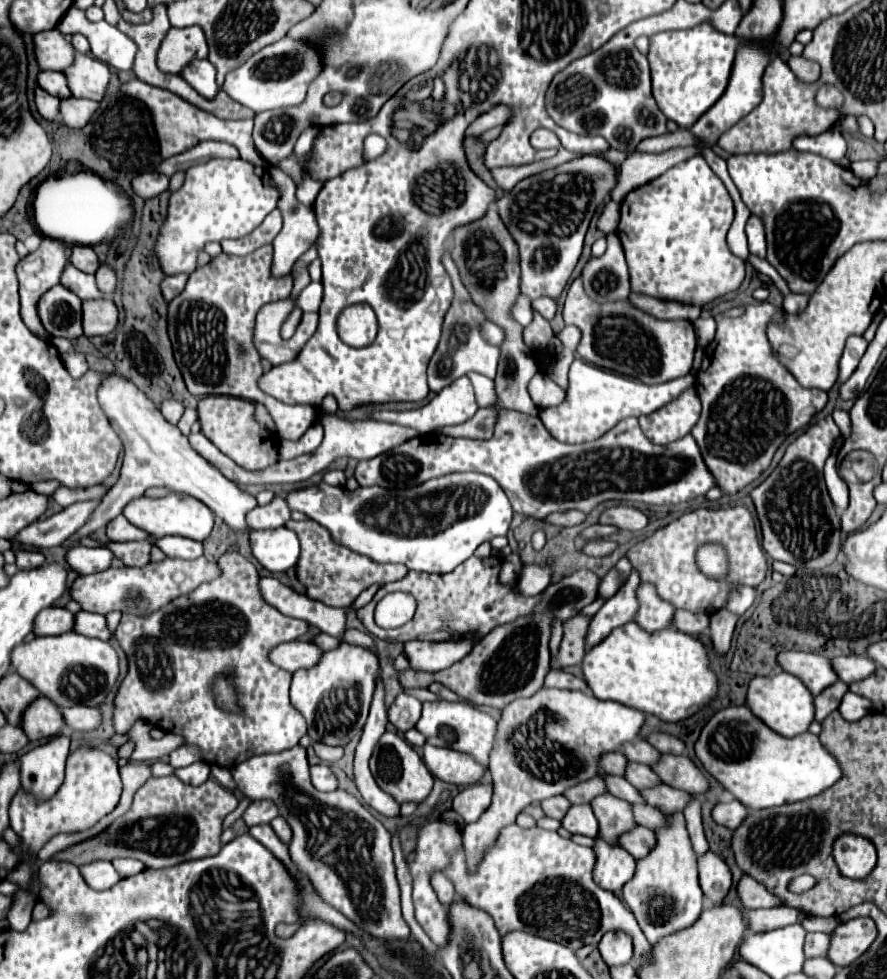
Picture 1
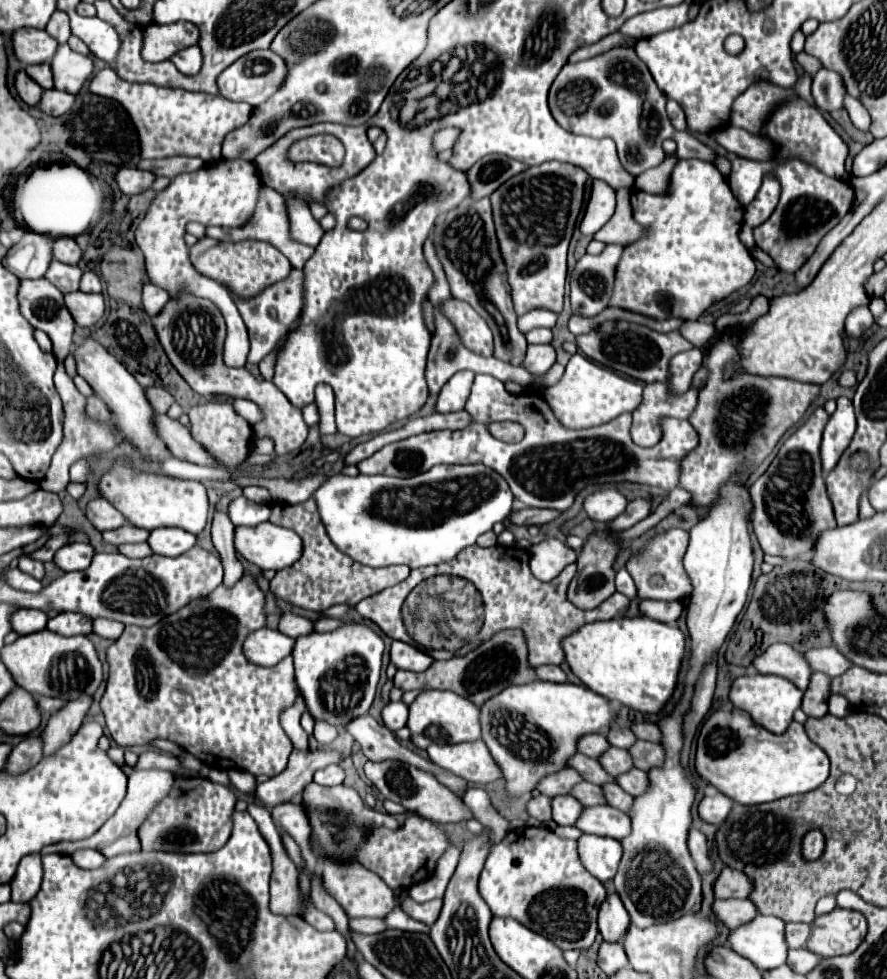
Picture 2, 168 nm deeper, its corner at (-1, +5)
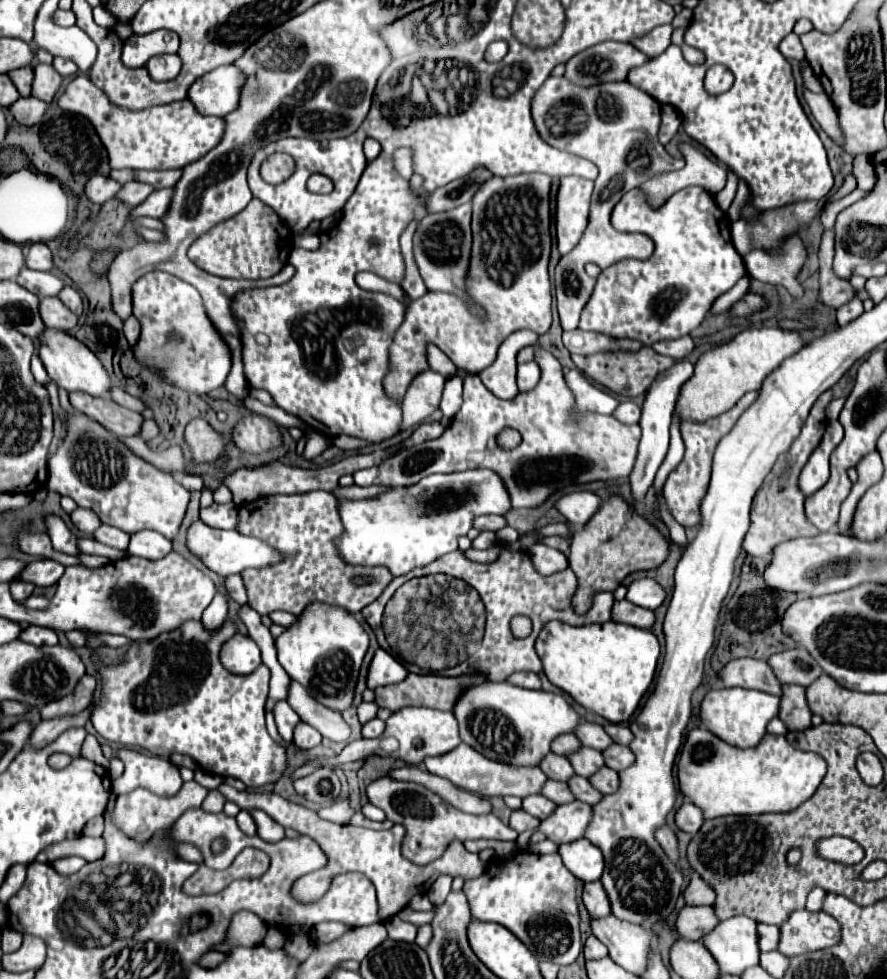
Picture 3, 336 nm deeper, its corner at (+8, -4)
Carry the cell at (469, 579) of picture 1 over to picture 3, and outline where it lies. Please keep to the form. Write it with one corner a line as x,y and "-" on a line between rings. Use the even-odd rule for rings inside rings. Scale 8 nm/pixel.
460,549
454,553
444,555
442,559
436,559
434,563
430,563
430,567
426,569
418,569
412,571
410,575
402,575
402,577
394,577
394,581
390,583
390,587
386,587
384,595
380,595
374,603
370,603
368,607
362,609
362,615
366,619
366,623
372,627
372,631
376,633
376,639
380,643
382,649
390,651
386,639
384,639
384,631
382,631
382,613
386,603
390,601
390,597
394,595
394,591
398,587
402,587
406,581
414,579
414,577
424,577
424,575
434,575
434,573
446,573
450,577
458,577
462,581
466,581
468,585
472,585
478,593
480,599
484,601
486,607
486,631
484,631
484,639
482,639
482,647
478,651
478,661
474,665
476,671
482,671
490,681
506,681
512,673
516,671
532,671
532,673
540,673
542,671
542,661
534,649
534,643
538,639
538,633
542,631
542,627
548,621
562,621
568,625
588,625
588,623
606,623
612,619
612,605
614,605
614,595
612,593
598,593
594,597
594,605
586,615
574,615
572,607
570,607
570,599
576,591
576,575
572,573
572,569
554,573
550,577
540,577
534,567
532,561
526,553
512,553
512,551
502,551
502,555
494,561
494,563
476,563
470,561
-
514,615
526,615
532,619
534,631
530,637
526,639
516,639
510,633
510,619

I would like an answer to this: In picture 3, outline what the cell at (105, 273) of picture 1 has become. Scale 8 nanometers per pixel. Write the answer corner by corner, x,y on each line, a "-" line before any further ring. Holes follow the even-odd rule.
64,287
64,291
60,291
60,301
66,303
74,313
82,315
82,295
80,295
78,289

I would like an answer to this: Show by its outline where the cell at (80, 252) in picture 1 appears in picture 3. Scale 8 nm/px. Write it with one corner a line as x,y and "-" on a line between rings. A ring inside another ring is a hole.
44,243
30,245
26,265
36,271
50,271
54,267
54,261
52,261
52,251
48,249
48,245
44,245

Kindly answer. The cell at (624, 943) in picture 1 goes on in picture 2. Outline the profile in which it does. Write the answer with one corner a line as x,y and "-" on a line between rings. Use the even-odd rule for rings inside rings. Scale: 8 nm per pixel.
607,894
603,906
599,908
597,922
599,922
599,932
607,942
619,942
623,938
631,920
617,894

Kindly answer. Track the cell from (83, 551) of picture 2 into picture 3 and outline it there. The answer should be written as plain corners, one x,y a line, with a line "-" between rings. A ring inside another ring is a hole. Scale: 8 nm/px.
34,559
26,565
26,571
22,571
20,579
30,579
30,583
50,587
58,583
58,579
64,575
64,565
56,563
52,559

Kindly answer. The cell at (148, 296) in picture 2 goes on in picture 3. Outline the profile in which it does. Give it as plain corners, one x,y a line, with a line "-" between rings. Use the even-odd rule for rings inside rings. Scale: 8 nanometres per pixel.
130,315
130,317
124,321
124,331
126,331
128,343
134,345
134,343
138,341
138,337
140,337
140,321
138,321
134,315

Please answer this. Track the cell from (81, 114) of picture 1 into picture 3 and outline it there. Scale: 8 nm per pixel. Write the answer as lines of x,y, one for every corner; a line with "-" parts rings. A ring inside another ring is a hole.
20,97
12,107
12,115
22,125
36,125
42,121
48,105
36,97

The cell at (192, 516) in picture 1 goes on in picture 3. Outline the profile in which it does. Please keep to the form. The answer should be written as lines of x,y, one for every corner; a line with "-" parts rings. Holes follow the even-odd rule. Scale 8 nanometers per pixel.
58,389
58,393
60,405
72,413
70,435
66,435
66,443
62,443
56,455
48,461
46,487
72,497
78,507
92,509
102,523
114,525
128,535
152,529
162,533
166,539
174,539
188,509
190,491
184,489
170,473
160,471
144,459
138,459
128,447
122,447
122,443
100,427
100,423
90,421
82,413
74,413
64,389

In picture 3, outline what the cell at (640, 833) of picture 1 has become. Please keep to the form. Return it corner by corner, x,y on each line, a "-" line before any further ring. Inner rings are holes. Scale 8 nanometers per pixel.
574,801
558,805
558,811
554,811
550,819
542,821
538,829
556,843
570,843
576,839
584,839
590,821
592,821
592,807
582,801

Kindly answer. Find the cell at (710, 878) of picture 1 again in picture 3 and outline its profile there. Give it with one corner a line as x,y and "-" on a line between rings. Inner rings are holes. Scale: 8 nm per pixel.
666,825
662,829
658,829
658,843
662,843
662,849
666,851
666,855
676,863
680,859
680,851
678,851
678,837
676,833

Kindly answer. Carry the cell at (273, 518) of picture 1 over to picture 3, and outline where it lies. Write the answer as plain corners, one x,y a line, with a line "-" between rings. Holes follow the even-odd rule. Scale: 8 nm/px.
214,503
208,509
200,509
200,519
216,529
234,529
238,527
238,505
236,503

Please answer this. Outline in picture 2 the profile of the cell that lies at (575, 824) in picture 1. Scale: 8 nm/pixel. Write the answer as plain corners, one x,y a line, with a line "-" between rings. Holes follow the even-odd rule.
559,796
551,798
551,810
553,810
553,820
559,826
573,826
583,806
573,796

